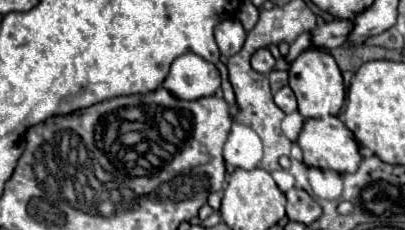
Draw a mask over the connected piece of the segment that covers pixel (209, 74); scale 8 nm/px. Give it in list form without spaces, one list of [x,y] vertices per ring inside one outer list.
[[[183,54],[173,60],[161,86],[179,100],[199,100],[217,92],[221,86],[221,74],[215,64],[203,60],[201,56]]]

